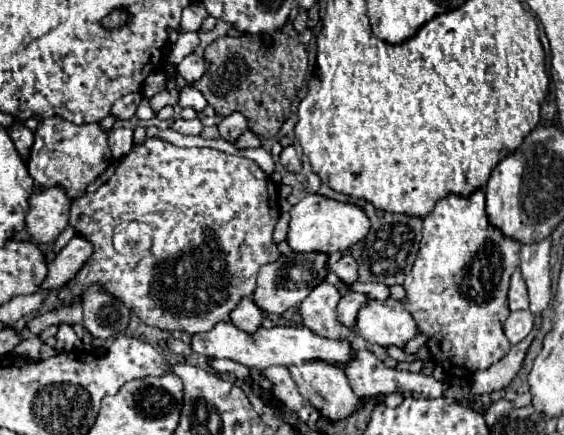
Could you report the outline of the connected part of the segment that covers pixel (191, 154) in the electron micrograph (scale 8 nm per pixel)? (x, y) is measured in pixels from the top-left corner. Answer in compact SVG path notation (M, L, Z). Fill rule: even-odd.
M146 138L142 144L134 144L132 150L120 160L116 172L94 192L86 192L82 198L76 198L72 202L72 210L70 210L70 226L82 234L86 240L92 242L94 246L94 252L92 256L86 260L86 264L80 268L80 272L68 282L62 286L62 290L58 292L58 298L62 302L74 302L76 298L80 298L90 286L98 284L102 290L106 290L108 294L112 294L116 300L120 300L126 308L130 308L144 324L148 326L156 326L156 328L164 328L168 332L174 332L174 330L182 330L182 332L188 332L188 334L198 334L198 332L208 332L210 328L214 328L214 324L222 322L222 320L230 320L230 312L238 306L238 300L242 298L248 298L254 294L254 288L256 288L256 274L258 274L258 268L268 264L268 262L274 262L280 258L280 252L278 252L278 246L274 244L272 240L272 232L274 232L274 226L278 222L278 216L280 216L280 208L278 208L278 184L262 172L262 168L254 162L254 160L248 160L248 158L240 158L240 156L230 156L230 154L224 154L220 150L214 150L214 148L178 148L162 138ZM118 220L136 220L136 222L146 222L152 230L154 230L154 242L150 246L150 252L146 256L120 256L114 246L112 246L112 230L120 224Z

